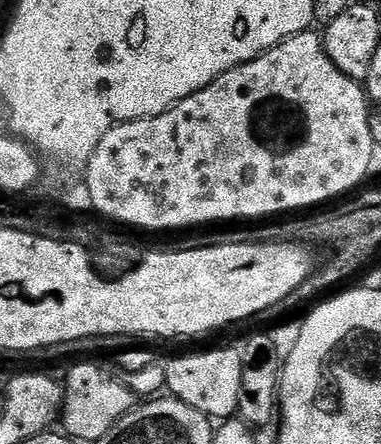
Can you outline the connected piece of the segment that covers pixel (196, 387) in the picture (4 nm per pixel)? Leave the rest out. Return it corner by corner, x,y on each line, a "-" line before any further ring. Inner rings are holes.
206,350
203,354
186,354
165,363
166,390
184,404
192,404
196,412
204,412
211,420
225,420
237,415
242,383
242,355
235,350

